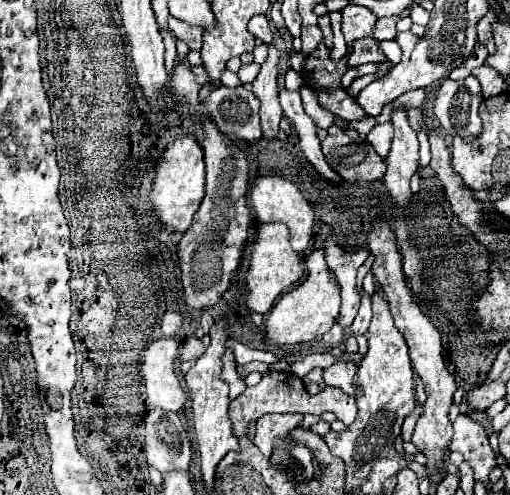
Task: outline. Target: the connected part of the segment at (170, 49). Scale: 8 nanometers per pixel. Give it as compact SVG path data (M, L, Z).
M162 32L162 38L164 38L165 45L165 66L168 74L171 75L174 70L174 62L176 62L176 44L174 44L174 38L166 32Z

